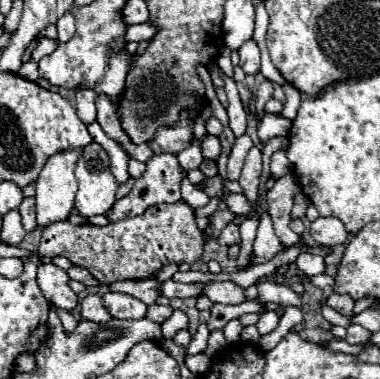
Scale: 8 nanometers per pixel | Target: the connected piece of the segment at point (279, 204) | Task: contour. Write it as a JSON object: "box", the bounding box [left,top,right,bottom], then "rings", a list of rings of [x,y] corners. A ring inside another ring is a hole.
{"box":[267,174,301,246],"rings":[[[285,174],[283,178],[279,178],[275,186],[267,192],[267,210],[273,220],[273,228],[285,246],[293,246],[301,242],[301,236],[297,236],[289,228],[293,198],[297,192],[299,192],[299,184],[293,174]]]}

